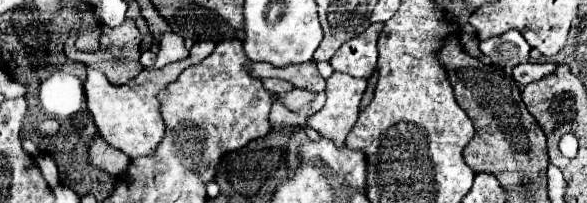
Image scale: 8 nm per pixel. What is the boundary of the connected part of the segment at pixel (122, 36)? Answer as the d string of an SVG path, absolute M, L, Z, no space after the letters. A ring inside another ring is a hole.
M125 19L119 27L103 27L101 35L99 35L99 49L95 53L81 53L81 51L77 51L77 47L75 47L77 35L79 35L77 31L71 31L69 39L65 41L65 55L69 59L73 59L73 61L81 61L87 67L93 67L93 69L101 71L109 79L109 83L123 85L123 83L131 81L143 69L143 65L139 63L139 57L141 57L141 51L139 51L141 35L139 35L133 19Z

